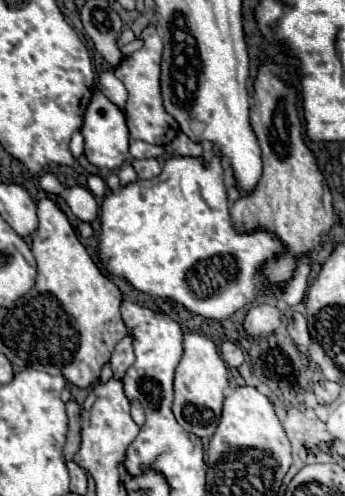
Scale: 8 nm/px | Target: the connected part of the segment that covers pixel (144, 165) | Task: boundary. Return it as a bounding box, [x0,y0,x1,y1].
[132,159,162,179]

